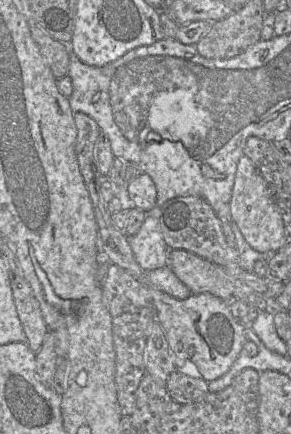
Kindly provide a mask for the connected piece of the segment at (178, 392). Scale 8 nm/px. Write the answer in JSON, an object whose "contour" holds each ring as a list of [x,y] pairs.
{"contour":[[[172,371],[167,378],[166,388],[170,397],[179,404],[191,404],[200,400],[208,392],[208,382]]]}

